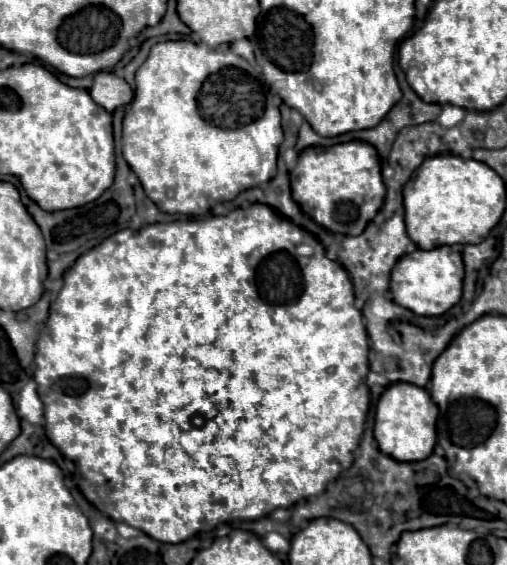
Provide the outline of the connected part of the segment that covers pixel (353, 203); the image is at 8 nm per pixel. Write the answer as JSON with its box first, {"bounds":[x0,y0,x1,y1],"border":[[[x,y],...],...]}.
{"bounds":[290,140,384,236],"border":[[[352,140],[330,148],[310,146],[298,156],[296,168],[290,172],[292,198],[320,226],[334,234],[358,236],[376,216],[384,202],[384,184],[380,174],[380,156],[368,142]]]}

